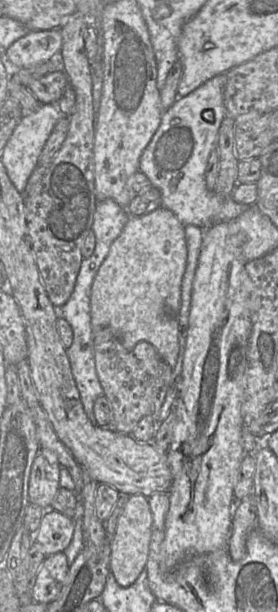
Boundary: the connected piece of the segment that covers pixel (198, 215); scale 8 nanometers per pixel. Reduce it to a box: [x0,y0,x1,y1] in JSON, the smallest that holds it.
[138,74,248,229]

